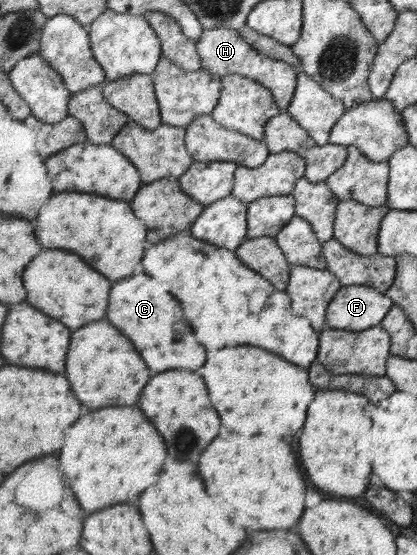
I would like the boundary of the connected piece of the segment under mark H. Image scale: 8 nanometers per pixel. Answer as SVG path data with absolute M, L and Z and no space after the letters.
M209 29L204 30L203 35L197 41L198 51L201 54L203 67L219 75L222 79L227 75L239 74L260 82L272 93L277 109L285 112L291 104L296 92L296 73L298 69L293 69L286 65L284 61L275 60L261 54L251 42L241 36L237 29Z

